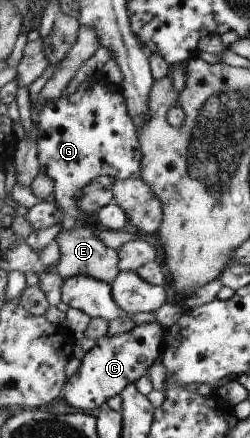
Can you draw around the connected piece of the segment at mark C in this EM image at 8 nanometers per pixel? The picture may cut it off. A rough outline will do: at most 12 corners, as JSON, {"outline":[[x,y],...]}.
{"outline":[[165,329],[104,336],[64,385],[94,412],[151,373]]}

